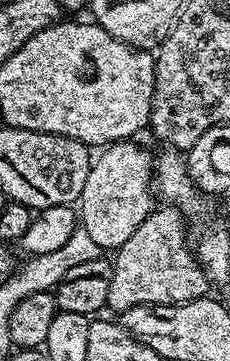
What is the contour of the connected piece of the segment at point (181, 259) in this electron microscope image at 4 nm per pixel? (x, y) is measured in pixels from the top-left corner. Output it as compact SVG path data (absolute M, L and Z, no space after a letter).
M172 206L162 208L164 209L153 209L152 213L142 221L142 224L138 225L138 228L131 233L130 238L115 251L107 305L109 311L123 312L139 306L173 306L205 297L209 293L209 280L205 276L200 262L196 259L195 253L190 249L185 215Z

